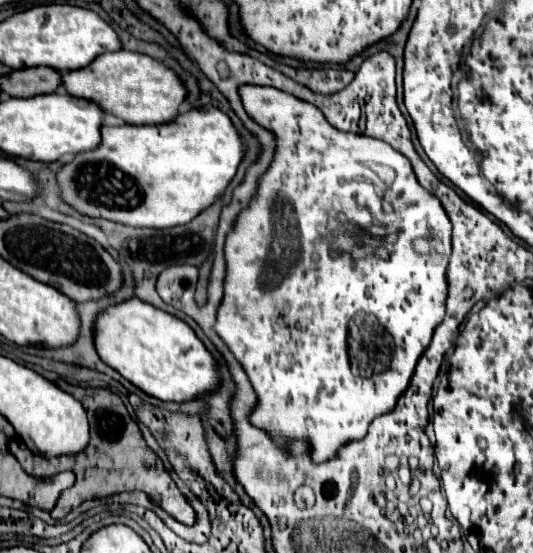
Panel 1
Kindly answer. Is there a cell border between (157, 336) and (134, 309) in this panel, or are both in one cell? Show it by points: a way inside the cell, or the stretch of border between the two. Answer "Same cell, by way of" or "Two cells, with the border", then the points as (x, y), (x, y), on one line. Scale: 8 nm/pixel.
Same cell, by way of (157, 324)

